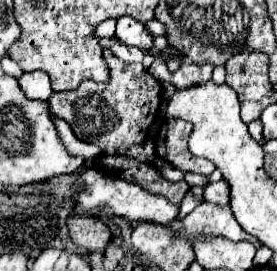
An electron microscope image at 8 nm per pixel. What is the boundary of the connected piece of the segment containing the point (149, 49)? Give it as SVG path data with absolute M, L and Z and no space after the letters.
M120 17L118 27L116 27L116 39L120 39L126 45L134 45L144 53L142 65L148 69L152 65L152 55L156 53L154 49L154 37L146 29L144 23L132 19L132 17Z

